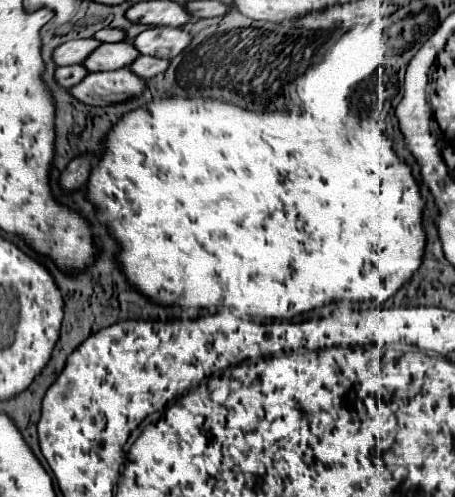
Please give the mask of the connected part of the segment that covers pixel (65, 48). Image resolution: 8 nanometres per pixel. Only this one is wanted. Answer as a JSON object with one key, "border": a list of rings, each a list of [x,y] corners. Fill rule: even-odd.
{"border":[[[89,37],[89,39],[73,39],[73,41],[67,41],[67,43],[59,45],[55,49],[53,57],[55,57],[55,63],[57,65],[83,63],[99,45],[101,45],[101,41],[97,41],[95,37]]]}

